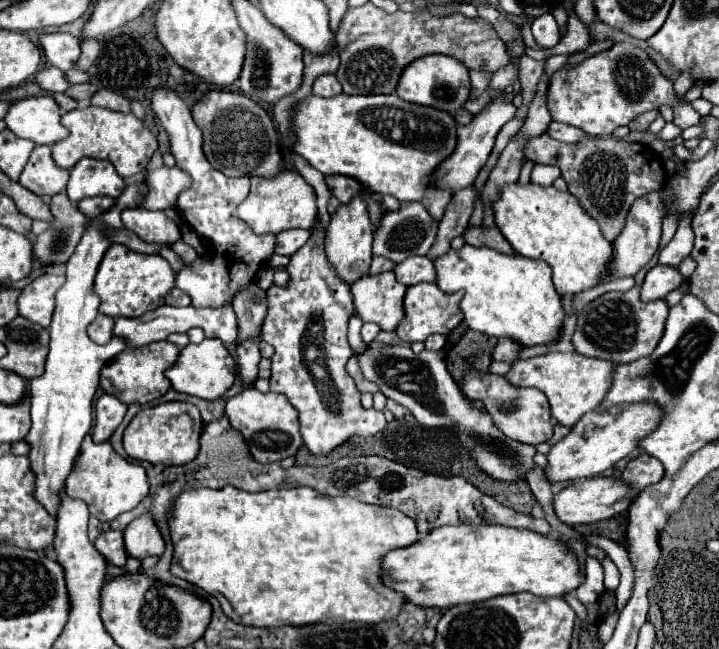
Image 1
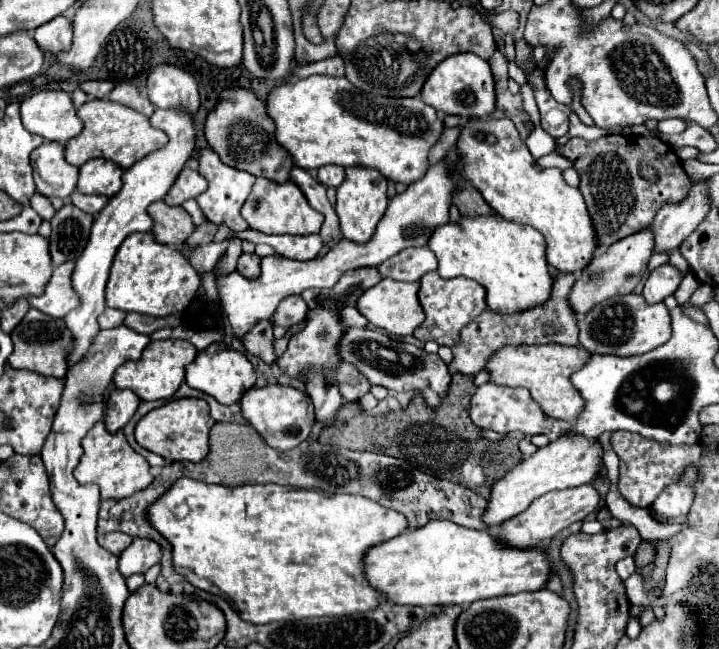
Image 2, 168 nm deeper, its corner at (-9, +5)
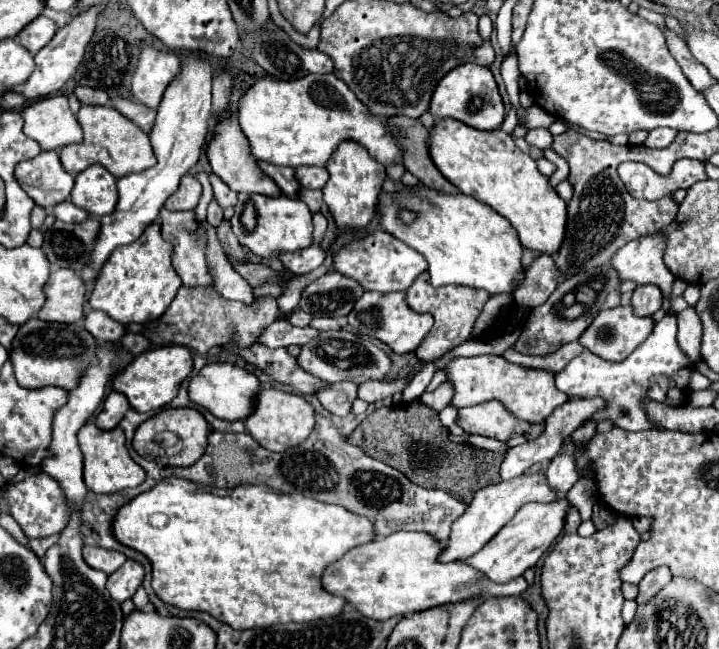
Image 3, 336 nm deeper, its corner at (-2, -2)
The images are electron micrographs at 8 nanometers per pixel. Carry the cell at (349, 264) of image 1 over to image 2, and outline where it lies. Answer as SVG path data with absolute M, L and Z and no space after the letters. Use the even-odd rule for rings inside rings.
M348 166L344 182L336 188L336 214L340 220L340 232L344 238L354 242L366 242L374 234L376 224L384 216L384 210L388 206L388 180L378 170L368 170L366 166Z

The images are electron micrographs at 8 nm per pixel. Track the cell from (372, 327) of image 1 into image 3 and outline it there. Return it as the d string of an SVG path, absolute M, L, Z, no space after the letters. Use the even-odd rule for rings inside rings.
M275 321L265 329L259 343L275 349L275 347L287 347L287 345L305 345L309 339L319 335L321 331L313 327L293 327L289 321Z

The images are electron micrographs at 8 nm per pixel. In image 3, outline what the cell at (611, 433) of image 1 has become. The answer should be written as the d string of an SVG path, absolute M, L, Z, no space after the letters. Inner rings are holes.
M543 471L537 473L523 473L515 479L509 481L501 481L495 485L487 485L483 489L479 489L473 497L473 501L469 503L469 507L465 509L463 517L457 519L451 527L451 537L447 547L441 551L439 561L457 561L457 559L465 559L471 557L473 553L477 553L493 535L497 535L497 531L507 525L513 515L519 511L521 505L531 503L531 501L539 501L539 503L549 503L555 501L557 491L553 491L553 487L549 485L547 477Z

